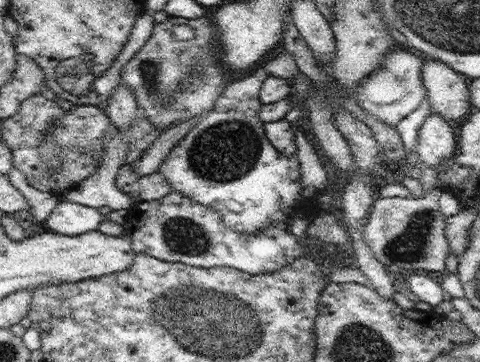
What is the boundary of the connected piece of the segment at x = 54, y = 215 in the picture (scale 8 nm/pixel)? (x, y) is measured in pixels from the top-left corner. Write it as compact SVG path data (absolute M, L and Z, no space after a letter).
M59 201L48 218L43 221L42 228L46 231L75 237L95 231L101 221L101 214L95 207Z

